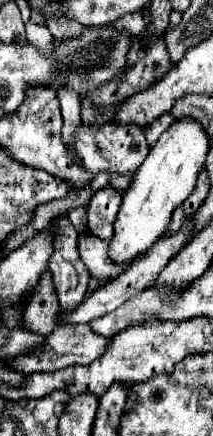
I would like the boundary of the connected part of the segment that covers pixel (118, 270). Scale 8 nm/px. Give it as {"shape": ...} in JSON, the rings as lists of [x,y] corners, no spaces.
{"shape":[[[80,234],[80,256],[90,272],[98,282],[108,282],[118,278],[126,266],[112,264],[108,260],[108,244],[110,240],[98,240],[92,234]]]}

